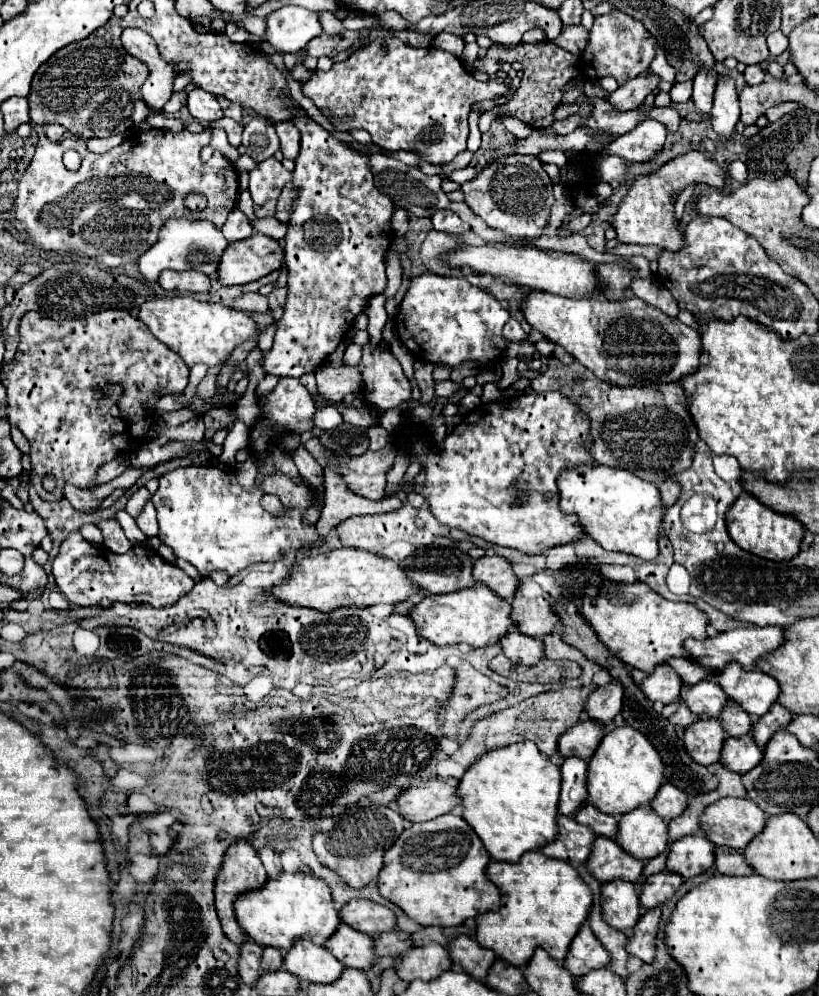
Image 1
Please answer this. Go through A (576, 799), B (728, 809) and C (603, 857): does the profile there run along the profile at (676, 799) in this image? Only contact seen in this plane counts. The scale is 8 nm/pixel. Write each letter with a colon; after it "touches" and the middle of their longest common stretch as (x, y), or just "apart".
A: apart
B: apart
C: apart

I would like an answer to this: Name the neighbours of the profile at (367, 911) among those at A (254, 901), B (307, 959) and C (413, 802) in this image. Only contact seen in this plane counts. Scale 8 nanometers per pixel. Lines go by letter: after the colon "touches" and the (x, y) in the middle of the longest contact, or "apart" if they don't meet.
A: touches (339, 916)
B: apart
C: apart

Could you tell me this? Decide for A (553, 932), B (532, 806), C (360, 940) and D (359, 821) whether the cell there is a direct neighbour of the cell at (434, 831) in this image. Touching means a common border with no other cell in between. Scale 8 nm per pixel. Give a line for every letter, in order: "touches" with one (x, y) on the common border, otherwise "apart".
A: touches (498, 890)
B: touches (476, 834)
C: apart
D: touches (388, 848)

